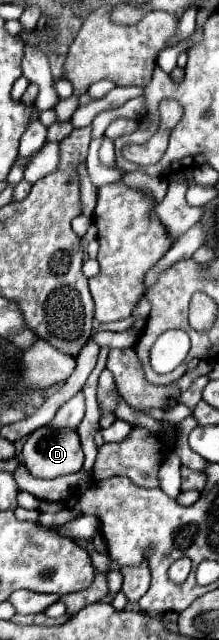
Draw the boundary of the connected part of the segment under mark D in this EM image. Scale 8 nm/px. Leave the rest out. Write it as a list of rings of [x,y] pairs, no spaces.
[[[51,427],[35,429],[23,447],[23,463],[41,479],[55,479],[77,473],[83,467],[83,451],[79,435],[71,431],[49,431]]]

